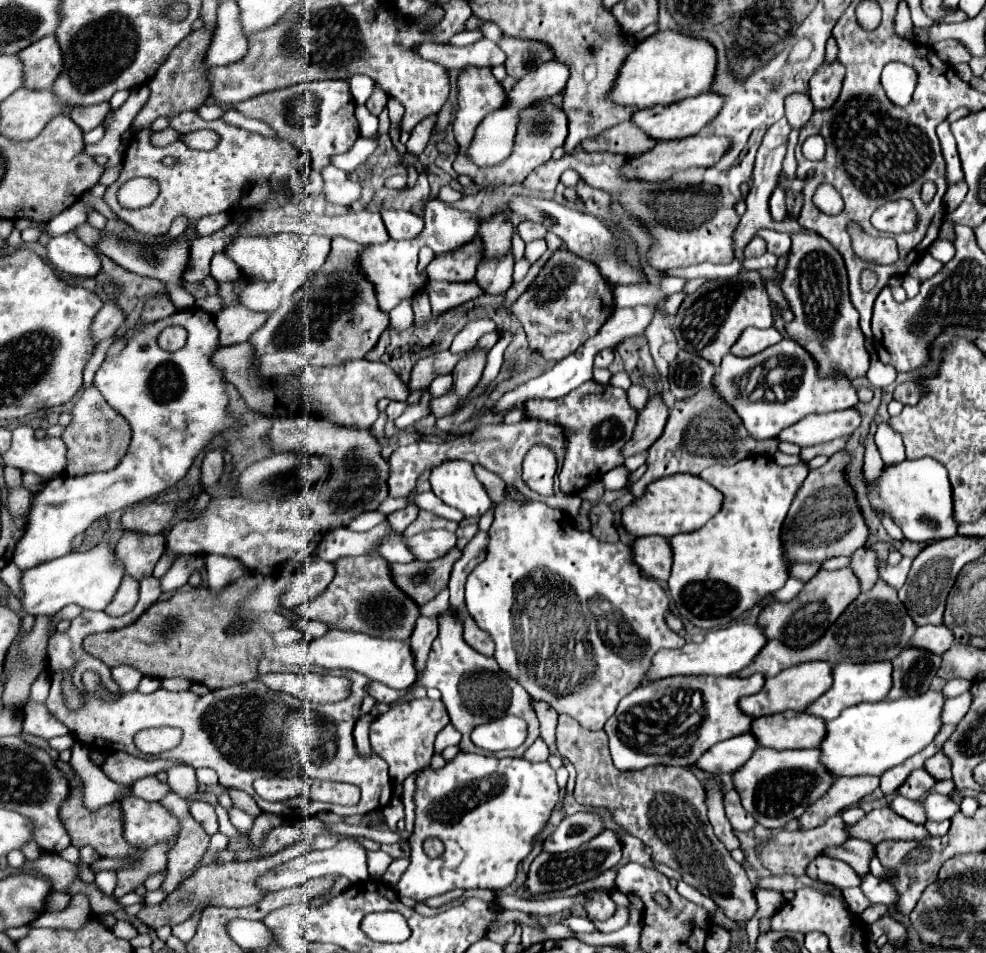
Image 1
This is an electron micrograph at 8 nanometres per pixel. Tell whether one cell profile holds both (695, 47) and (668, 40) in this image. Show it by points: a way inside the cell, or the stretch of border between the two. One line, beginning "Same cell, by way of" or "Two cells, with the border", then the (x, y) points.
Same cell, by way of (682, 45)

